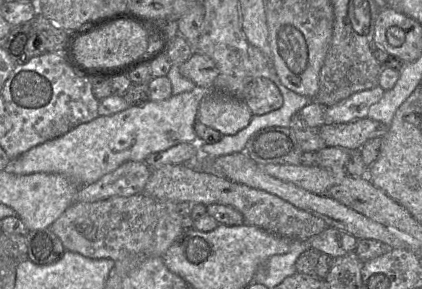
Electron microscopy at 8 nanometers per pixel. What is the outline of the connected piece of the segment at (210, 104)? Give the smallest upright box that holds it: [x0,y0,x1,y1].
[197,91,253,136]

